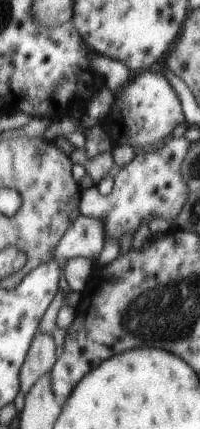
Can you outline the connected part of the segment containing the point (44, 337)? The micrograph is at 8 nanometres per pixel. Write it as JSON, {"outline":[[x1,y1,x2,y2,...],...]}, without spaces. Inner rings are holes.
{"outline":[[39,331,39,338,35,338,35,346,31,347,31,358,27,358,27,366,23,366,23,392,32,386,45,373,51,372,56,363,57,347,53,335,47,331]]}

